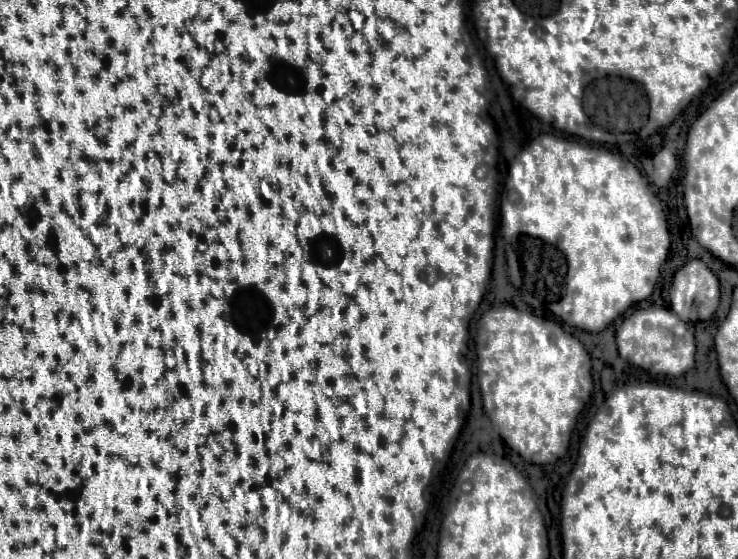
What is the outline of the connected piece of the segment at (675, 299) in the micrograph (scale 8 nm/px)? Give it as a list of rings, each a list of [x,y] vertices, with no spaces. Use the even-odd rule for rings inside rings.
[[[694,258],[686,262],[670,286],[670,308],[684,322],[710,320],[720,304],[720,284],[712,270]]]

